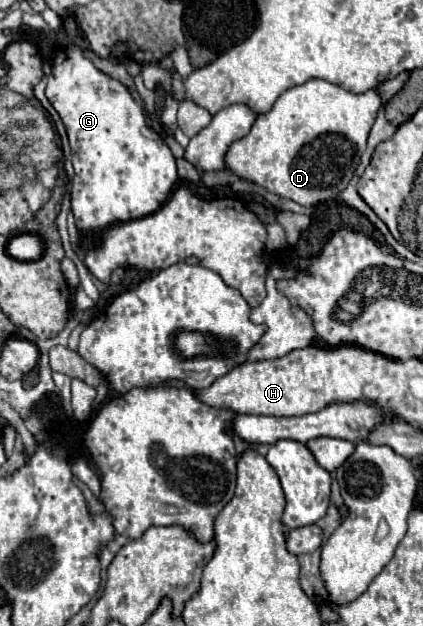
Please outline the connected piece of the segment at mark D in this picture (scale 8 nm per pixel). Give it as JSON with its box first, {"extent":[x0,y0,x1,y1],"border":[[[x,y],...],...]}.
{"extent":[226,78,380,206],"border":[[[320,78],[308,80],[286,90],[268,112],[258,114],[250,134],[228,148],[226,168],[300,206],[324,204],[352,180],[380,104],[376,88],[354,94]]]}

